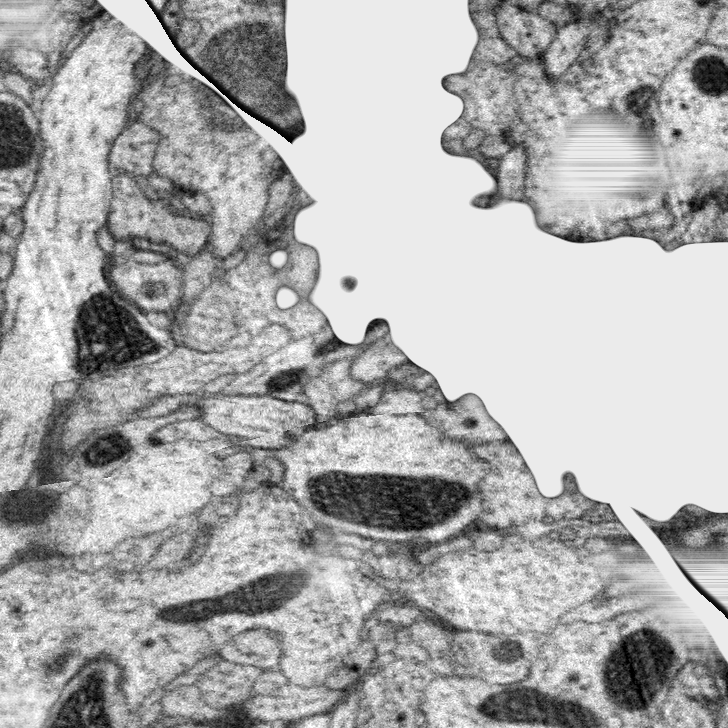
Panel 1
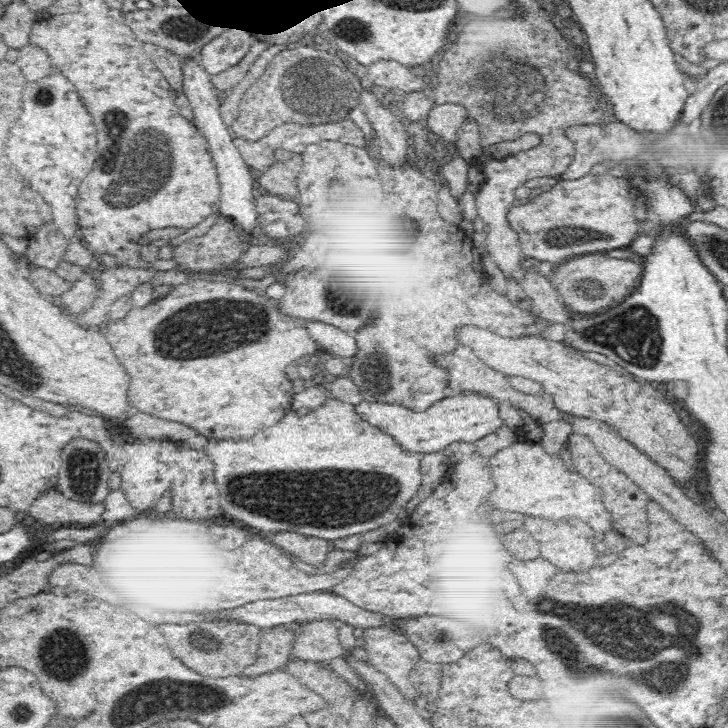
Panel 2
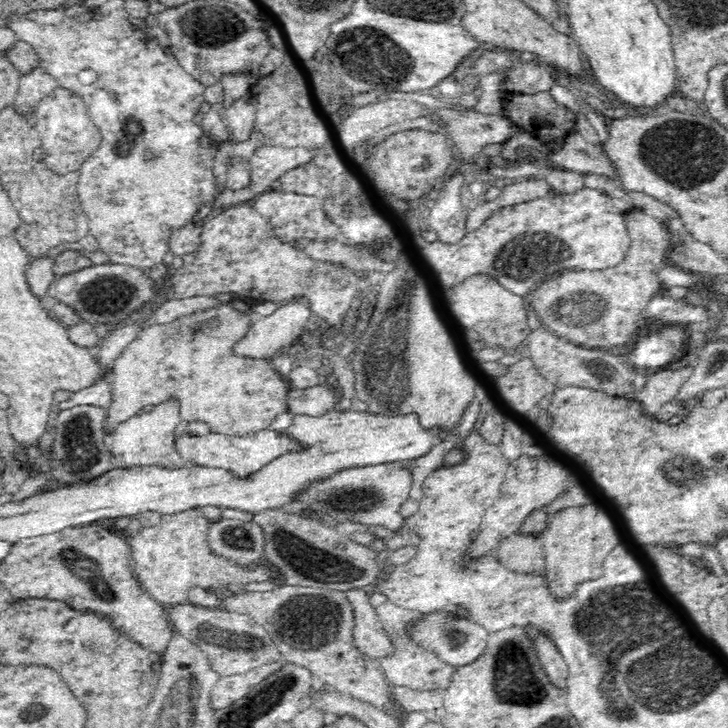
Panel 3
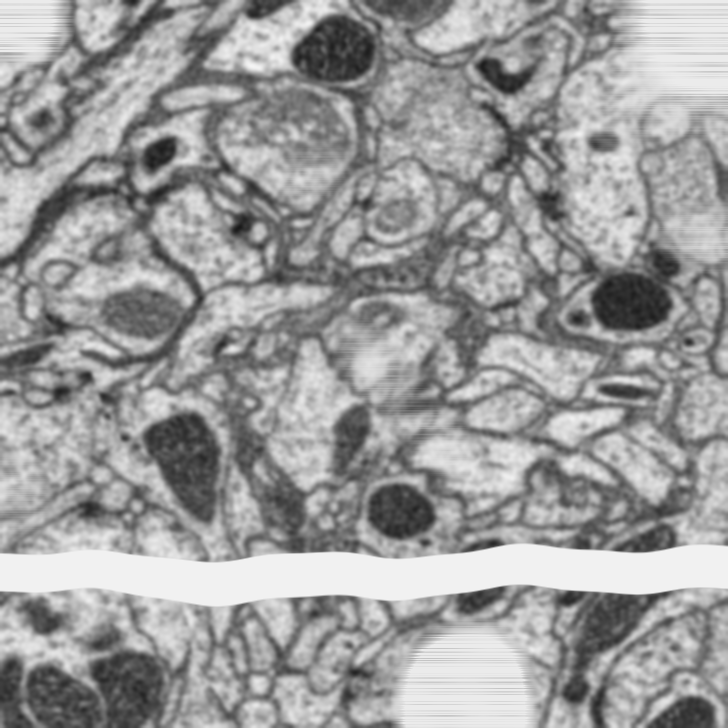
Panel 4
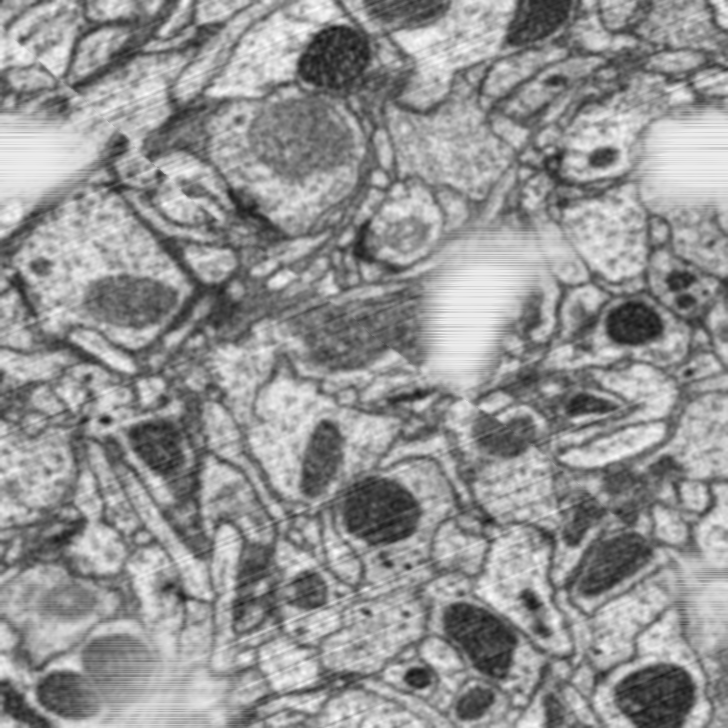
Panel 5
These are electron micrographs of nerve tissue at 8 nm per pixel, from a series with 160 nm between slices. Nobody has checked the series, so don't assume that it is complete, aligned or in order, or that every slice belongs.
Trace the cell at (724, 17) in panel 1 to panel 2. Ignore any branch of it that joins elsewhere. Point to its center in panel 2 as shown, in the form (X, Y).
(35, 62)

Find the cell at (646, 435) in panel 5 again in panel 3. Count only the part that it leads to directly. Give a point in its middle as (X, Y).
(244, 456)

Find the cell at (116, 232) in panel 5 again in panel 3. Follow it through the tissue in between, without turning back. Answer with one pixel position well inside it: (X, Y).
(602, 308)

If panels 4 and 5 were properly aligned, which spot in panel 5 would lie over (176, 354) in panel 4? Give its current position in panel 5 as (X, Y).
(157, 340)

